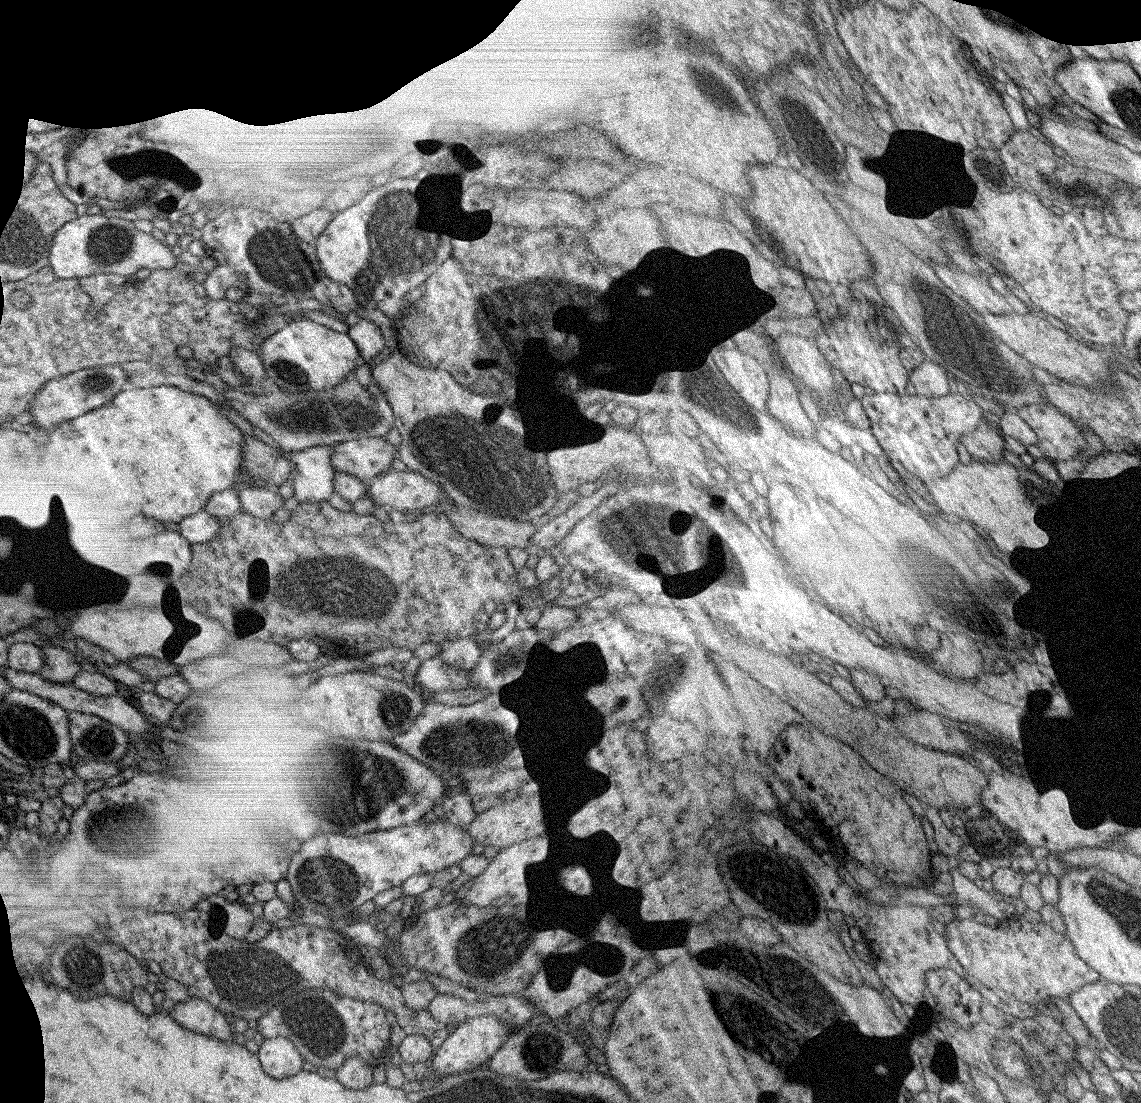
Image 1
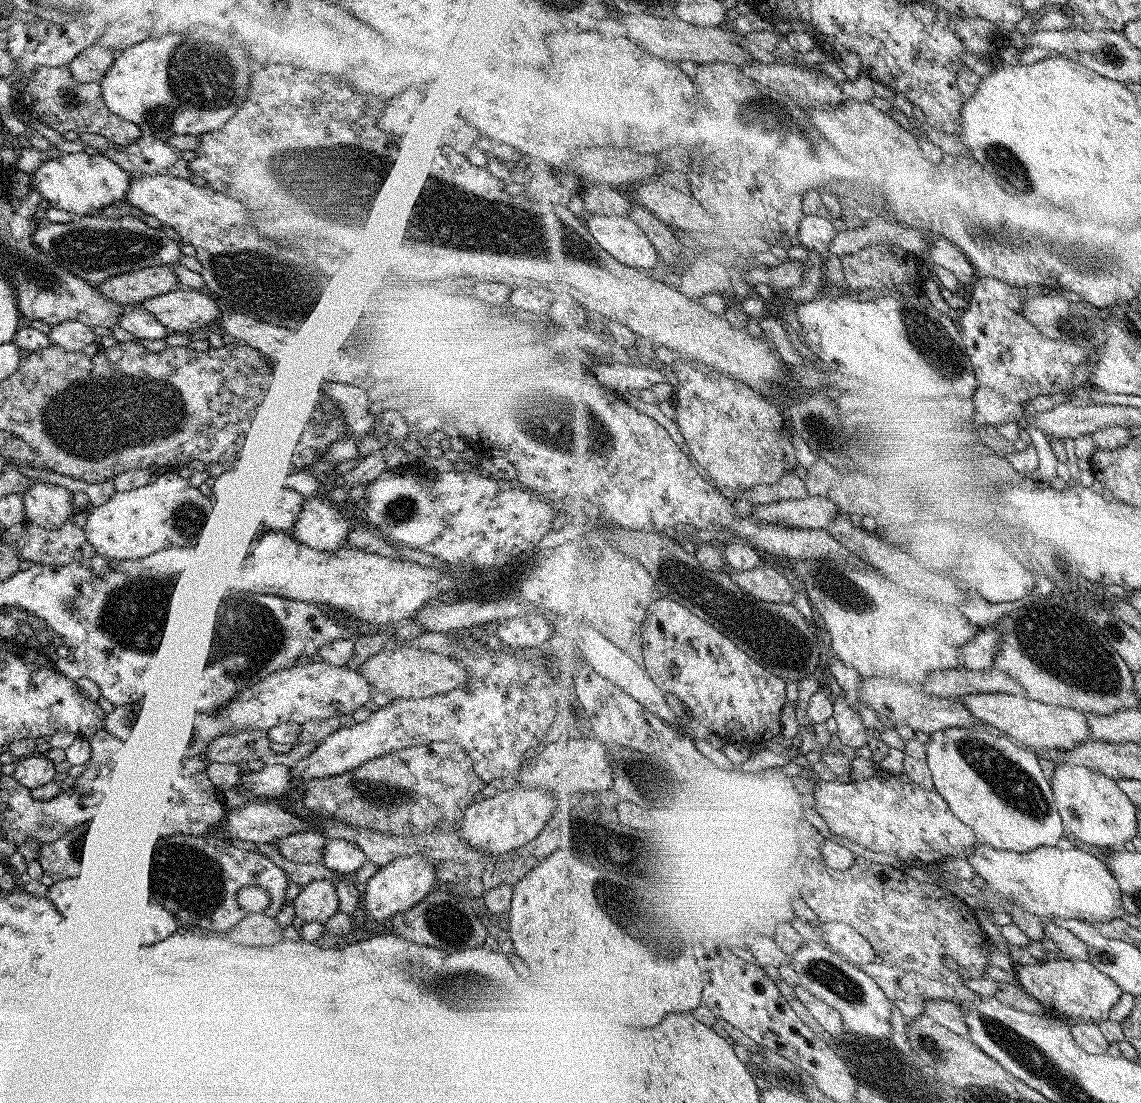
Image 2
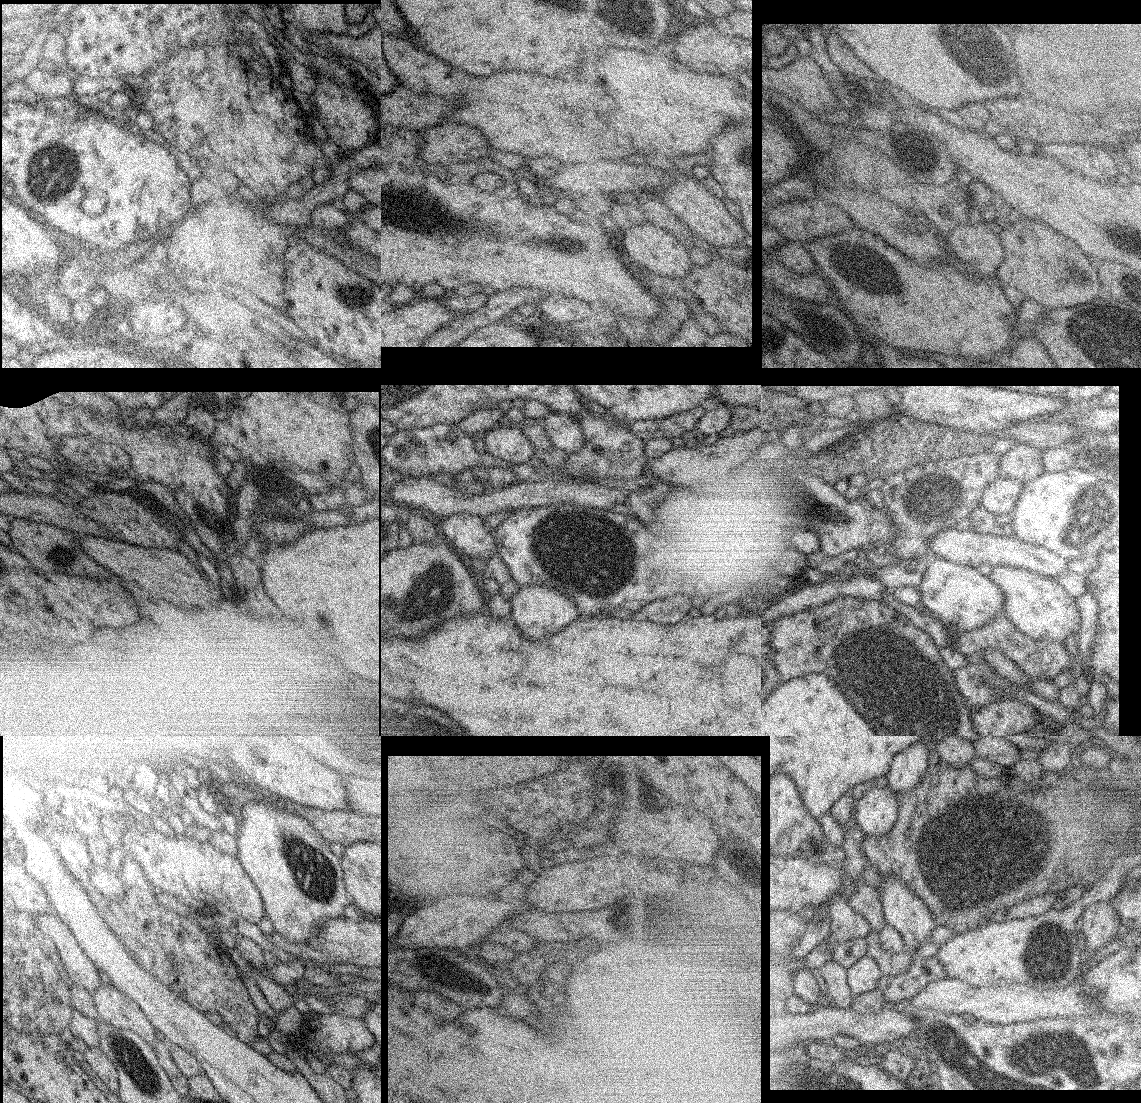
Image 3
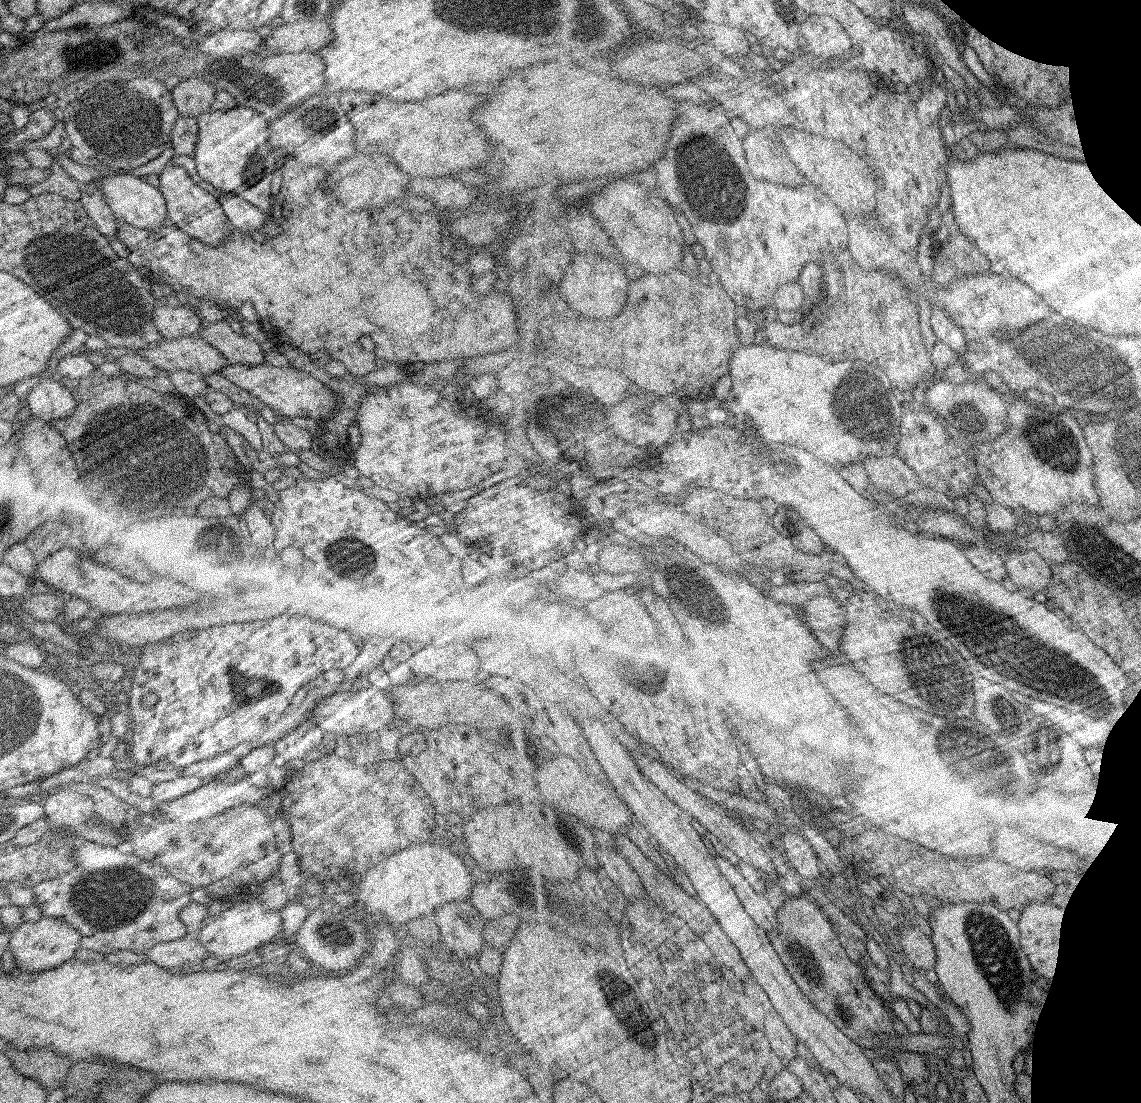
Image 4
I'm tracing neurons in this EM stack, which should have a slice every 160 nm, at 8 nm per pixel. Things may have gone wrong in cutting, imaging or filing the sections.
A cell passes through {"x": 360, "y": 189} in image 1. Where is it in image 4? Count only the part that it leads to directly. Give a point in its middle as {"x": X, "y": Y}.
{"x": 193, "y": 96}

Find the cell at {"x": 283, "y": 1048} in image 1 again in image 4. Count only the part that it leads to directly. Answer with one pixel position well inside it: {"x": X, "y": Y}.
{"x": 44, "y": 944}

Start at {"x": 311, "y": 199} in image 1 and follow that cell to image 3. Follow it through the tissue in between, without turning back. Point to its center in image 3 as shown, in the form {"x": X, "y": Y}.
{"x": 932, "y": 496}

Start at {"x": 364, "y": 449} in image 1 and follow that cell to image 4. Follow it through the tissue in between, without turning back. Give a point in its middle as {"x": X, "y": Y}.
{"x": 169, "y": 322}

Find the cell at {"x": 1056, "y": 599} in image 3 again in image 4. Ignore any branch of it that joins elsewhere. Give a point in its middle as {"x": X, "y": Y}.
{"x": 190, "y": 208}

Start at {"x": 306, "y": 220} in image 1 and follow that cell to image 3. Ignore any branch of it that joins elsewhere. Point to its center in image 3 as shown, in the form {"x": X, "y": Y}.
{"x": 999, "y": 497}

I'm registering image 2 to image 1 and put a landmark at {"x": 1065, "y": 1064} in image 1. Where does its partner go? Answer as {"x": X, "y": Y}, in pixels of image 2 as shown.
{"x": 945, "y": 917}

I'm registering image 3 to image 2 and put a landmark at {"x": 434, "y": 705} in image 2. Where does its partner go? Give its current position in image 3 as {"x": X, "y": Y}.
{"x": 480, "y": 788}

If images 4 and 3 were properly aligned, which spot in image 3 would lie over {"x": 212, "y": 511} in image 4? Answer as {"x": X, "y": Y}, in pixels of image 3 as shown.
{"x": 1039, "y": 904}

